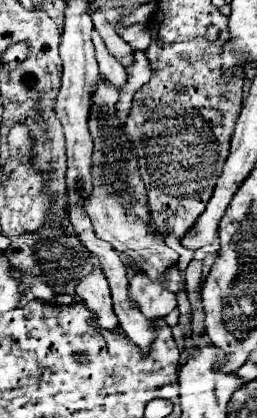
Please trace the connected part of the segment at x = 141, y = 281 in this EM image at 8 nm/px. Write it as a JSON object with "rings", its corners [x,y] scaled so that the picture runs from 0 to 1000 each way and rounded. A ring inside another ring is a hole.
{"rings":[[[533,653],[502,677],[502,711],[572,763],[642,758],[689,734],[689,711],[634,687],[634,677]]]}

